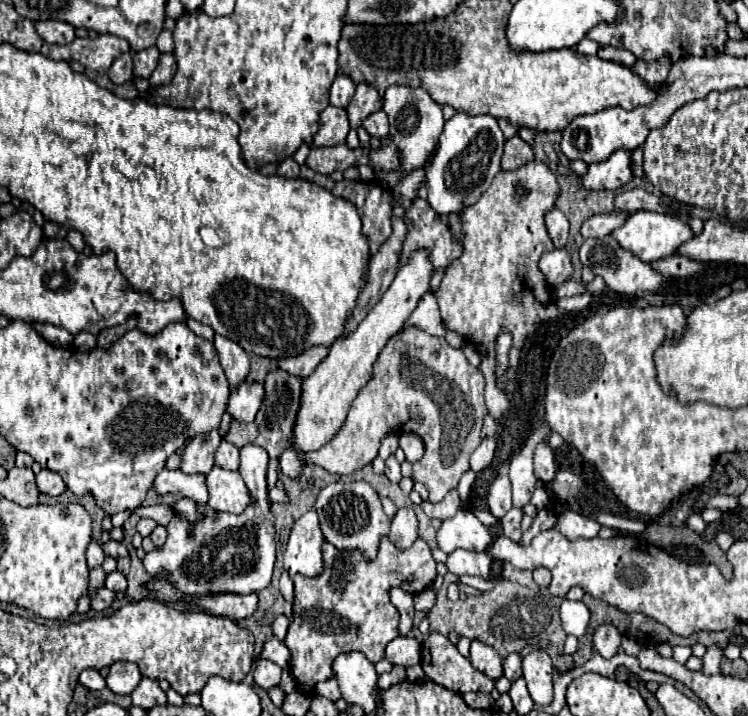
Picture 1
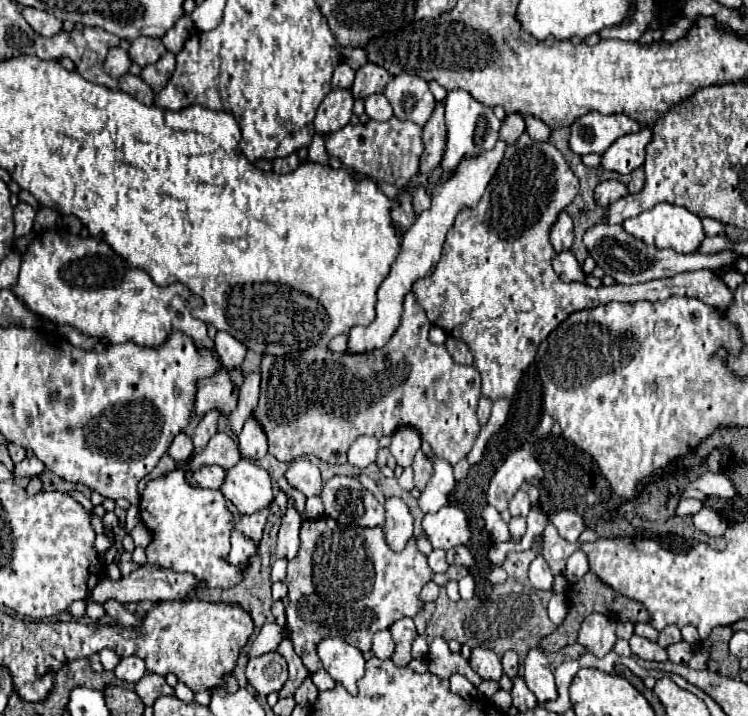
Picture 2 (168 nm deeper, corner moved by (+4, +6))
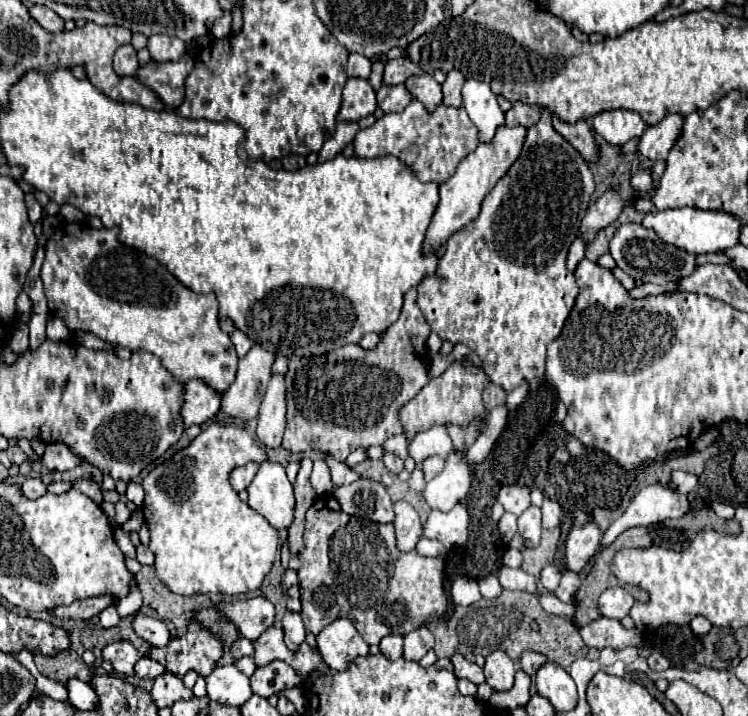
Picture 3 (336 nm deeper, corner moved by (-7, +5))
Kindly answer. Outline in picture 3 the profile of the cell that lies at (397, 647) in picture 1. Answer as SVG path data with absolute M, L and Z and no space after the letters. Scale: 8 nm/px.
M387 635L387 637L381 639L379 649L387 659L395 661L403 655L403 637L401 635Z

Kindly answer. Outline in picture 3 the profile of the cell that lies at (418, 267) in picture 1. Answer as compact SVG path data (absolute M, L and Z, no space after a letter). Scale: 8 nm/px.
M499 127L499 131L495 133L495 139L491 139L491 143L481 143L473 153L469 153L459 165L457 171L451 179L447 179L445 183L441 183L439 187L439 207L431 219L429 231L427 231L427 239L425 239L425 251L435 251L439 255L445 253L445 243L451 237L451 233L459 231L461 227L465 227L469 221L473 221L479 211L481 211L481 201L485 199L485 195L493 189L493 185L507 173L507 169L517 161L521 147L523 147L523 139L525 139L527 129L525 127Z

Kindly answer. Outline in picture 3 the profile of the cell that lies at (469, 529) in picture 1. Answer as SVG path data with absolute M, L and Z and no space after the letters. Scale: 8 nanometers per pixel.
M455 505L451 511L433 509L423 525L423 537L437 539L447 549L467 543L469 537L469 513L463 505Z

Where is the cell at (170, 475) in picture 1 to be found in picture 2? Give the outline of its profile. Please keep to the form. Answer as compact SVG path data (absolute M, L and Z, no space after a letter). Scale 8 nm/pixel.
M188 460L184 462L178 462L178 468L184 470L188 482L196 488L220 488L222 486L222 480L224 480L224 468L220 466L202 466L200 470L196 472L190 472L188 470Z

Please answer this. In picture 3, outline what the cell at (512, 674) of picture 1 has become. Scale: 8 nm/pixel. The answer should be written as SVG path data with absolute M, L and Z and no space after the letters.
M525 651L523 655L521 655L521 669L525 671L525 673L529 673L531 677L537 673L537 669L543 665L543 663L547 663L547 657L543 655L543 653L537 653L537 651Z

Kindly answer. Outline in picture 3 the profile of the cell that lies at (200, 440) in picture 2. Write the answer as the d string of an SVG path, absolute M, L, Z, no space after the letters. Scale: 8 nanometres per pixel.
M253 345L251 351L239 359L237 379L221 399L221 409L227 415L245 421L257 417L261 399L271 379L273 361L275 355L259 345Z

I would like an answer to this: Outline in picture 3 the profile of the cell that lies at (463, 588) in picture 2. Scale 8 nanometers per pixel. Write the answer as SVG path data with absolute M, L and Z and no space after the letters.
M489 575L485 579L478 581L481 595L486 599L493 599L494 596L500 596L503 588L499 584L496 575Z

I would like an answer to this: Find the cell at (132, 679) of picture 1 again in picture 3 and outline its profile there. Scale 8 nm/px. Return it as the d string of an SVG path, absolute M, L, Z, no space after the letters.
M141 657L137 663L135 663L135 675L137 677L143 677L143 679L157 679L159 675L165 673L165 667L151 659L151 657Z

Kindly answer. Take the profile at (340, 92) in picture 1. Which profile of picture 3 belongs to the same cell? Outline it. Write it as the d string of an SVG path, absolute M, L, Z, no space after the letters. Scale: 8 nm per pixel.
M351 53L345 71L347 71L349 77L361 77L361 79L367 79L369 73L371 73L371 59L365 57L365 55L359 55L359 53Z

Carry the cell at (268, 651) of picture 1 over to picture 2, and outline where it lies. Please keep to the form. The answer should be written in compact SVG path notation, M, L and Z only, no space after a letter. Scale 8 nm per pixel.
M276 622L264 626L262 632L260 632L260 636L254 640L254 644L252 644L252 648L250 648L250 658L274 650L274 648L276 648L276 632L278 632L278 642L282 642L284 632L282 632L282 628L280 628Z

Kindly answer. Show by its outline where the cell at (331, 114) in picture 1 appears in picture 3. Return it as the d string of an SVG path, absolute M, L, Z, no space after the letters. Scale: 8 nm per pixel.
M349 79L343 89L343 105L337 115L339 121L359 121L377 109L375 91L369 79Z

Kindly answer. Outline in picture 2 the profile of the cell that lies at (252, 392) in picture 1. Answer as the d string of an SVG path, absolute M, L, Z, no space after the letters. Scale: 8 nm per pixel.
M220 370L212 378L204 378L198 384L194 414L204 416L208 410L220 410L220 414L228 416L232 410L236 410L238 396L240 388L232 386L228 370Z

